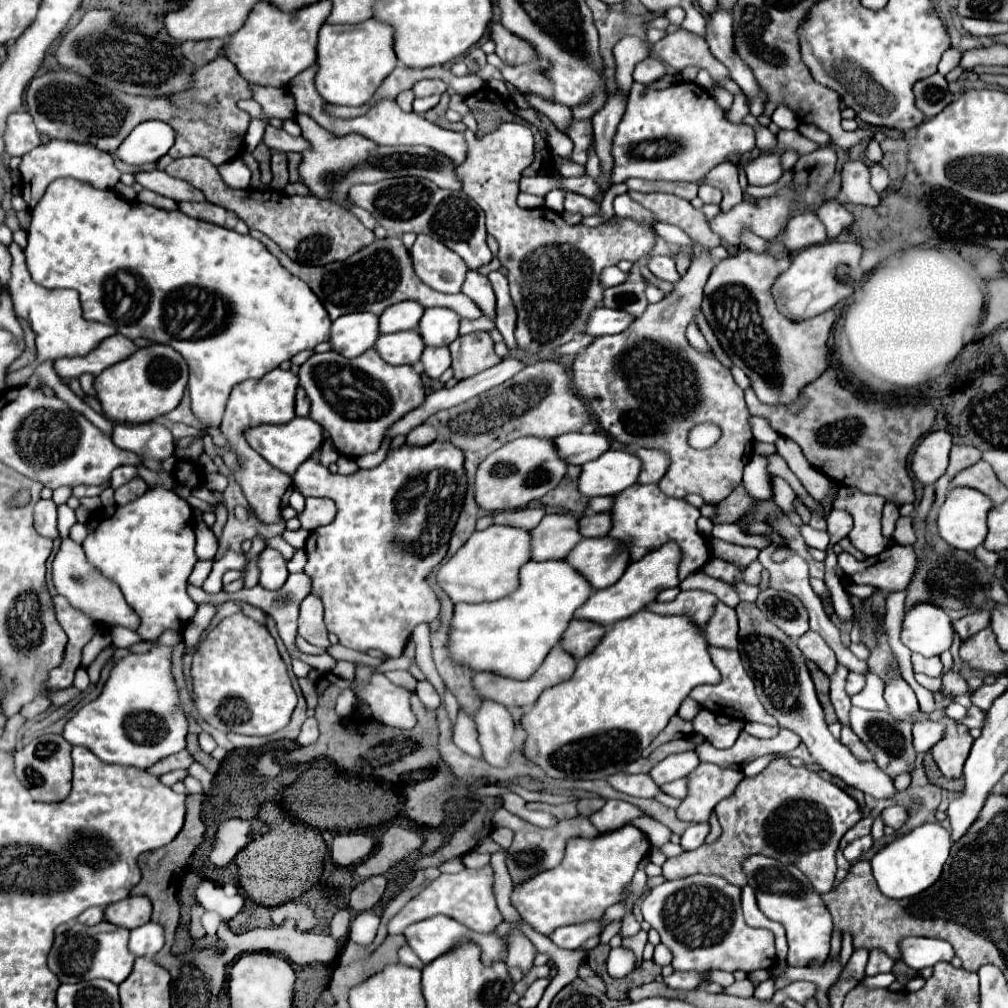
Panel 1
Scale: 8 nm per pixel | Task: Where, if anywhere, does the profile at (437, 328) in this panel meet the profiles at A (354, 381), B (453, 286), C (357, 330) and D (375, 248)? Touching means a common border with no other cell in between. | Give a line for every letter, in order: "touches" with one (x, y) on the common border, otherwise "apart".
A: apart
B: apart
C: apart
D: touches (448, 308)

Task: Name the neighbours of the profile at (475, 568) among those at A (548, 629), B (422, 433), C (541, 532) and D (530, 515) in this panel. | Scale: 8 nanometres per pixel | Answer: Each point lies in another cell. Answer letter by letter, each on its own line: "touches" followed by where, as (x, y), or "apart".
A: touches (503, 596)
B: apart
C: touches (531, 545)
D: touches (513, 526)

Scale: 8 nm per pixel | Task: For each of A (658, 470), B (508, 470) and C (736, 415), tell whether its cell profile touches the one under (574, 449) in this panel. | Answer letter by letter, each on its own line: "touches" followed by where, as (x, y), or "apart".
A: apart
B: touches (557, 452)
C: touches (606, 432)

